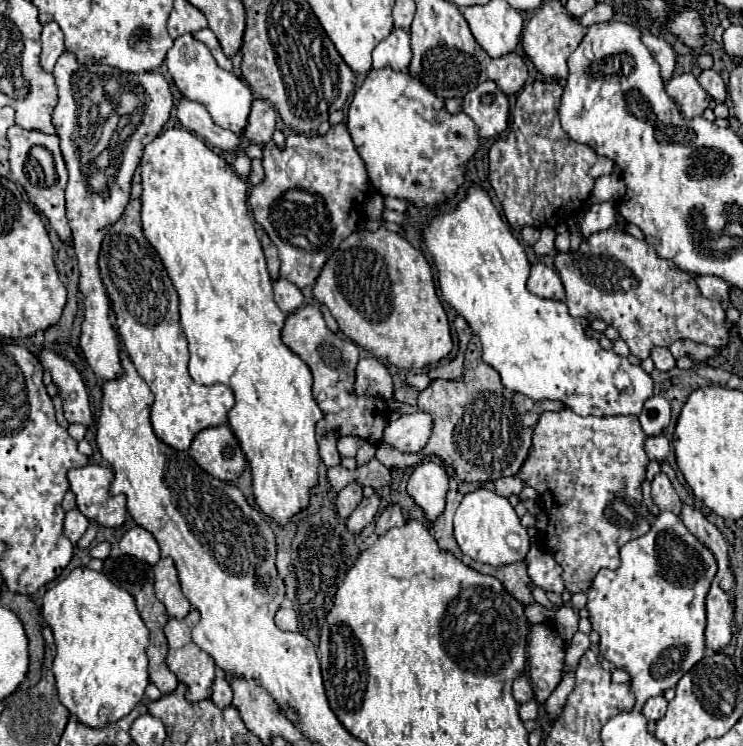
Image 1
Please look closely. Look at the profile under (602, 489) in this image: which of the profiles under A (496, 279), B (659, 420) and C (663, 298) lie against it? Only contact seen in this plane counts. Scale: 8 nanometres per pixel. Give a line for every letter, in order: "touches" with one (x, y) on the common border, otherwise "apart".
A: touches (598, 416)
B: touches (641, 426)
C: apart

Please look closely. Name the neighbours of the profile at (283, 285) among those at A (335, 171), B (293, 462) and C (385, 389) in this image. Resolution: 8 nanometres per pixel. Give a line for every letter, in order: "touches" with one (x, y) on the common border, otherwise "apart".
A: touches (290, 282)
B: touches (274, 299)
C: apart

